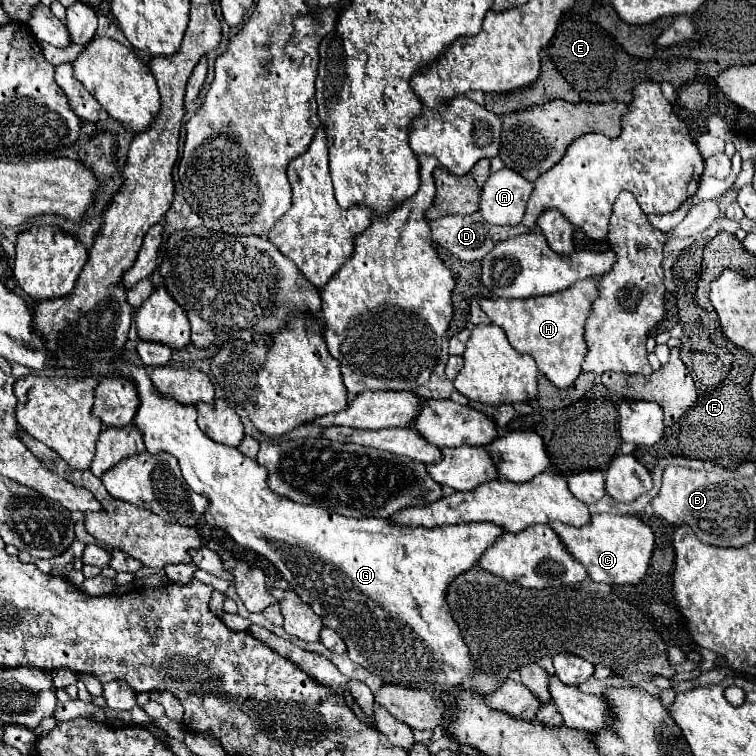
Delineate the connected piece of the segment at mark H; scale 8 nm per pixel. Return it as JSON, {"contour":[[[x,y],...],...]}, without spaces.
{"contour":[[[592,276],[578,280],[568,290],[556,294],[524,300],[482,298],[480,306],[492,320],[492,324],[500,326],[506,332],[512,348],[516,348],[522,354],[530,354],[536,360],[538,370],[556,388],[568,388],[578,378],[580,366],[588,352],[588,346],[584,342],[584,324],[596,298],[598,298],[598,284],[596,276]]]}

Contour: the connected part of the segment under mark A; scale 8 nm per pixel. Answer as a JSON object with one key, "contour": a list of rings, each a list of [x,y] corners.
{"contour":[[[504,168],[490,174],[480,194],[480,214],[488,224],[516,226],[520,224],[526,200],[532,194],[532,184],[520,174]]]}

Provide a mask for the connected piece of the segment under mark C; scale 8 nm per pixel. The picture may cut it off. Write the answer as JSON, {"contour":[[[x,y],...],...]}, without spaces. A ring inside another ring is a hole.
{"contour":[[[592,514],[590,522],[580,528],[574,528],[562,522],[552,522],[550,528],[556,532],[564,548],[570,552],[570,556],[576,558],[580,564],[584,564],[588,576],[594,582],[606,582],[610,586],[638,584],[646,576],[646,570],[654,552],[654,534],[650,526],[646,526],[638,516]]]}

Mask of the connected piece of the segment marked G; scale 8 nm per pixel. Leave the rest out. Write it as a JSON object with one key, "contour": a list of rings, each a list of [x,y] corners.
{"contour":[[[94,362],[94,368],[102,376],[120,374],[136,382],[140,408],[134,416],[134,424],[144,434],[144,444],[148,452],[172,452],[178,458],[184,480],[188,486],[208,498],[208,508],[204,520],[212,528],[222,528],[228,532],[236,544],[250,548],[264,558],[268,558],[280,574],[290,582],[290,588],[306,602],[320,618],[322,624],[336,630],[344,644],[348,658],[368,672],[380,676],[386,684],[420,688],[434,694],[450,694],[466,678],[474,678],[480,666],[466,646],[458,622],[452,618],[450,604],[446,604],[446,592],[450,584],[462,572],[476,566],[480,552],[500,536],[500,526],[488,522],[470,522],[456,526],[396,526],[386,518],[346,518],[324,508],[310,504],[296,504],[268,488],[264,484],[264,468],[252,458],[246,458],[238,448],[222,446],[210,440],[196,424],[196,408],[176,404],[160,396],[152,388],[152,380],[140,366],[122,364],[120,370],[112,368],[112,362]]]}

